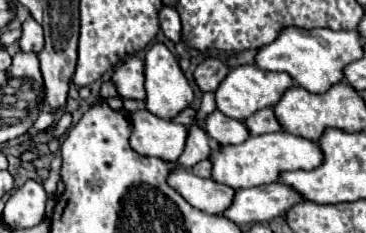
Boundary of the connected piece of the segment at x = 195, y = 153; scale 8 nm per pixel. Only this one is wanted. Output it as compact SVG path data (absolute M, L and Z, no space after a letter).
M193 123L191 127L189 127L189 131L187 131L187 141L185 141L185 149L183 149L183 153L179 155L179 159L177 159L177 163L179 163L179 167L181 169L191 169L195 163L199 163L201 159L207 159L207 155L209 155L209 137L207 137L207 133L197 125L197 123Z

